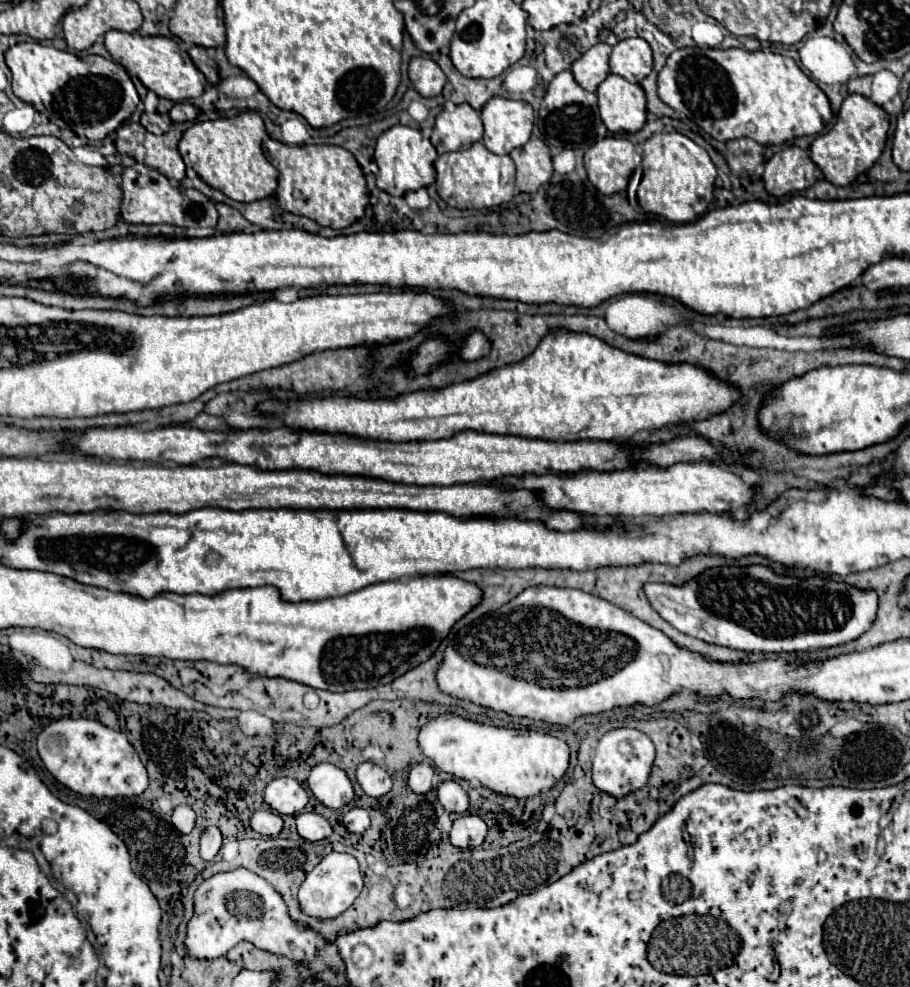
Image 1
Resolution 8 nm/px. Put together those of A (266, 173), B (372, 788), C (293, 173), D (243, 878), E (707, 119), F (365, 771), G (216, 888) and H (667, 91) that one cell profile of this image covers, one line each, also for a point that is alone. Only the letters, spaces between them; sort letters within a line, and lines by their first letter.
A
B F
C
D G
E H

